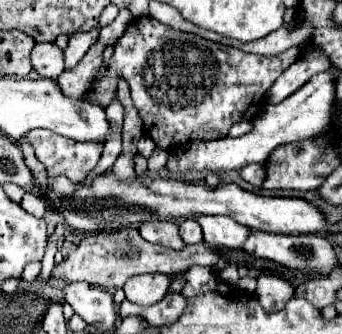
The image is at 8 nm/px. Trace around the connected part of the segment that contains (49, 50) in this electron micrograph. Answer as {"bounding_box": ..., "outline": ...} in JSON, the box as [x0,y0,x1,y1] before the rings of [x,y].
{"bounding_box":[31,42,63,80],"outline":[[[55,42],[35,44],[31,52],[31,62],[39,76],[55,80],[63,72],[63,50]]]}

